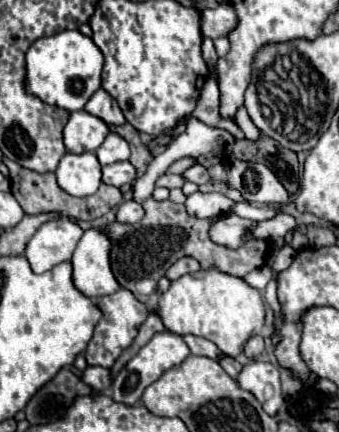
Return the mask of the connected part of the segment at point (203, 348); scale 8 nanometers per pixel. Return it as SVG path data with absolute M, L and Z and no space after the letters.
M183 336L183 340L185 340L185 344L189 346L191 354L207 356L207 358L211 358L211 360L215 360L215 362L219 362L221 356L223 356L223 354L219 352L219 348L217 348L213 342L205 340L205 338L197 338L197 336Z

